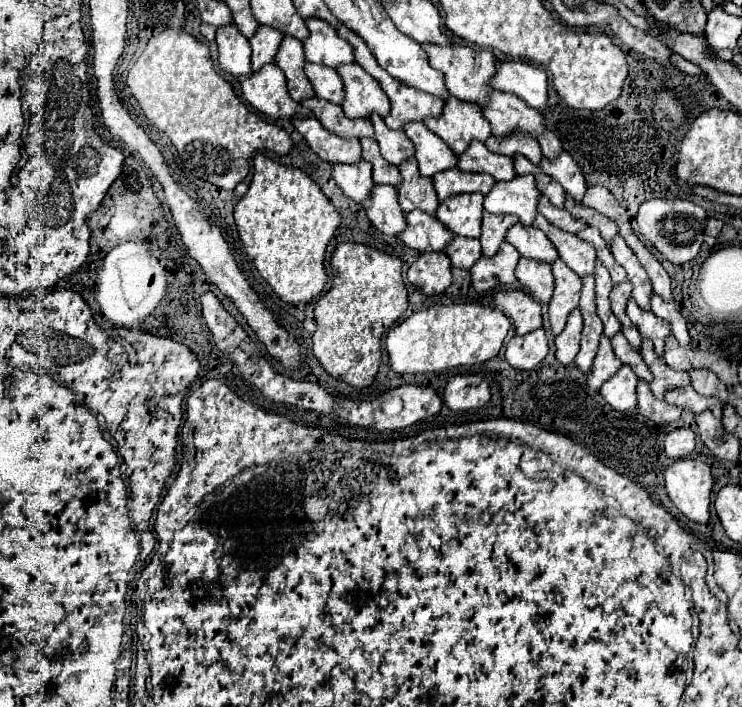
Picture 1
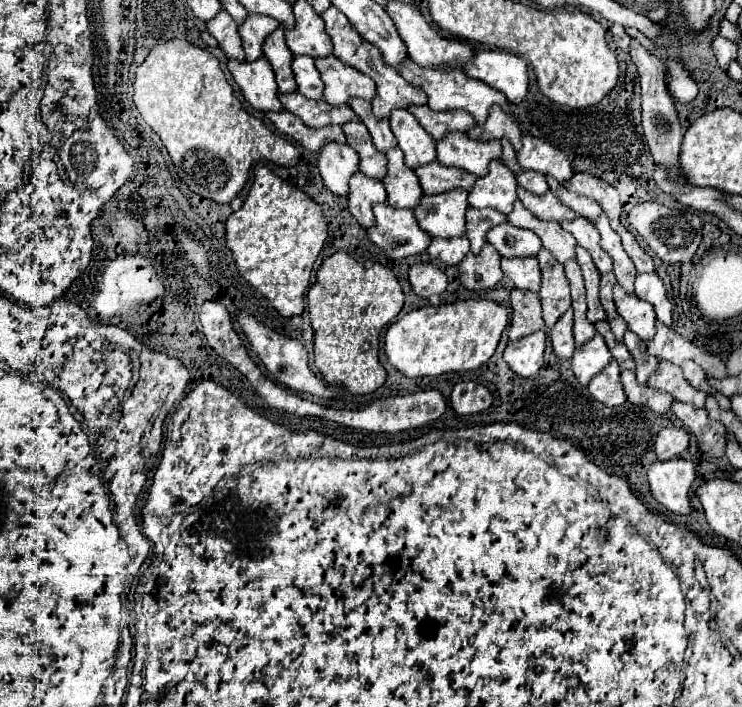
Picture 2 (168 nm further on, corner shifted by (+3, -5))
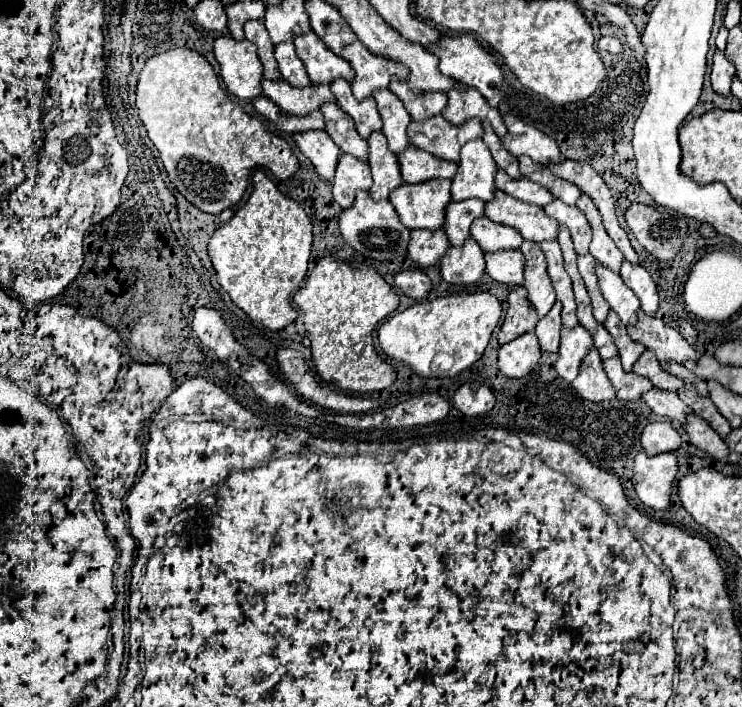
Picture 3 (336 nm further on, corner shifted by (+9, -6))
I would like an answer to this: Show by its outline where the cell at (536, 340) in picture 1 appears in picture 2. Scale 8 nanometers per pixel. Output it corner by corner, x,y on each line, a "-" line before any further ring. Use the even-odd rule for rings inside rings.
539,330
521,340
509,342
503,352
503,360
517,376
523,376
523,378
535,376
543,366
545,340
547,340
545,332

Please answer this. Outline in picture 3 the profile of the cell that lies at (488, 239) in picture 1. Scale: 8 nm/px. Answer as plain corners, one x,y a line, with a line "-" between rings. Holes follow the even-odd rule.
465,199
465,201
451,201
445,207
445,225
443,231
449,237
451,245
463,245
469,237
469,227
477,217
483,217
483,201

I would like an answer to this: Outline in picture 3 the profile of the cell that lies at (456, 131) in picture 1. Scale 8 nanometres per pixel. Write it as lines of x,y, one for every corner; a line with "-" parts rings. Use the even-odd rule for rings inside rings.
393,77
393,81
389,83
389,89
403,101
405,109
415,121
425,121
433,115
439,115
447,105
445,93
413,93
409,85
397,77

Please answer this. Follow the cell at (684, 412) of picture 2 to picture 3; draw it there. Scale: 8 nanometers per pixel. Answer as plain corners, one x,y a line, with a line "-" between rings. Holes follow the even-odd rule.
653,387
651,391
643,393
643,401
645,405
661,415
661,417
667,417
667,419
673,419
673,421
679,421
679,423
685,423
687,415
691,415
693,411
679,399
677,393
673,391
659,391
657,387

